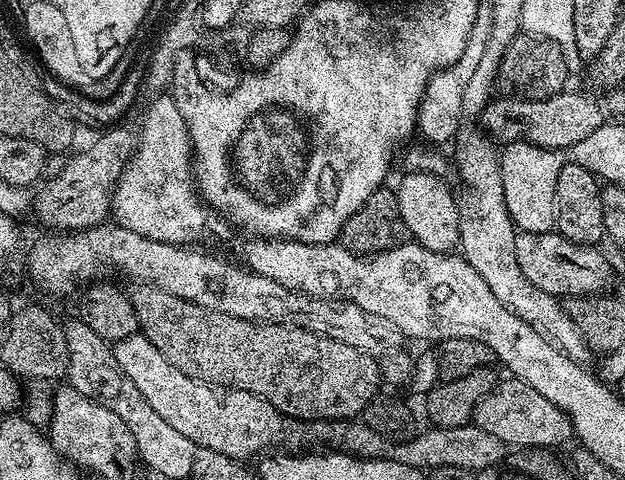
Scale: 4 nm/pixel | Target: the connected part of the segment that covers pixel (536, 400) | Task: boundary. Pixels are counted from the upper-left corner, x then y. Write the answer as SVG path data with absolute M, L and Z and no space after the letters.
M507 378L500 388L492 387L480 398L473 411L473 423L515 450L551 450L555 448L554 444L563 444L573 436L571 420L565 410L537 394L533 386L514 378Z

